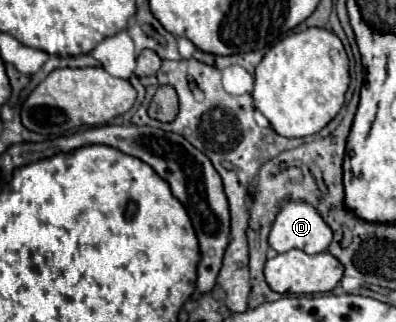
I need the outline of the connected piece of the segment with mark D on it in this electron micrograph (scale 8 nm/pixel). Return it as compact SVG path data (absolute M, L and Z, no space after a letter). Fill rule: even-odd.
M308 202L284 204L270 230L270 246L276 252L288 252L292 248L298 248L306 254L318 254L326 252L330 242L330 226Z

